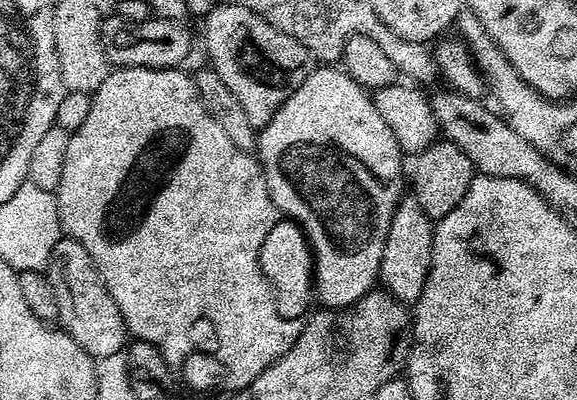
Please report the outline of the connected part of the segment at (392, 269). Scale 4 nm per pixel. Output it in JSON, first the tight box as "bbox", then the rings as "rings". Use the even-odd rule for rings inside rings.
{"bbox":[379,196,434,304],"rings":[[[412,196],[402,197],[391,216],[391,228],[387,228],[379,275],[380,285],[394,301],[415,304],[419,300],[431,268],[434,229],[434,219],[429,218],[423,208],[419,208],[419,200]]]}

